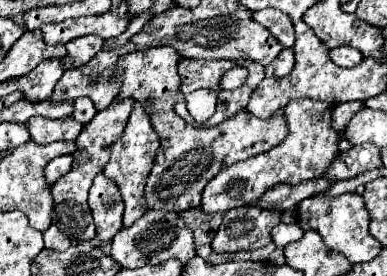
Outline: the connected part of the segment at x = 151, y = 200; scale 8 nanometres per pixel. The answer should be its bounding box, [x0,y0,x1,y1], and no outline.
[112,45,286,213]

